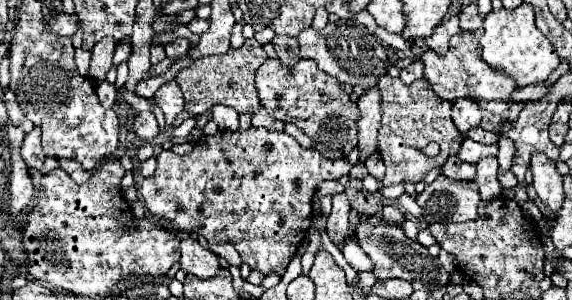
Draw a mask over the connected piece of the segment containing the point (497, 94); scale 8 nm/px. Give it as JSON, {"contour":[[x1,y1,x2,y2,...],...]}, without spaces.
{"contour":[[483,29,477,31,461,31,457,35,451,37,449,41,449,51,445,57,435,55,435,51,427,51,423,53,423,65,425,65,425,79,431,83,433,91,447,99,447,101,455,101,461,97,469,97,469,99,501,99,501,101,509,101,511,93,515,91,515,81,511,81,511,77,503,75,497,69,491,69,483,59,481,59,481,45,479,45,479,37,483,35]]}

